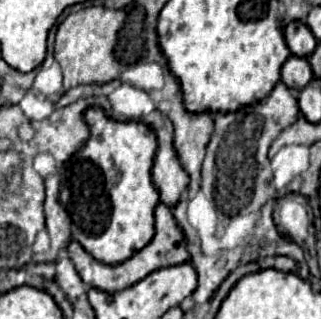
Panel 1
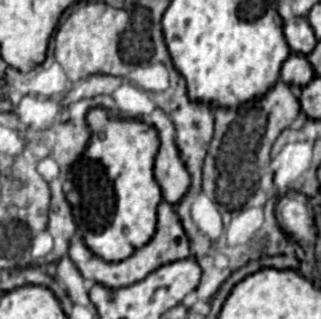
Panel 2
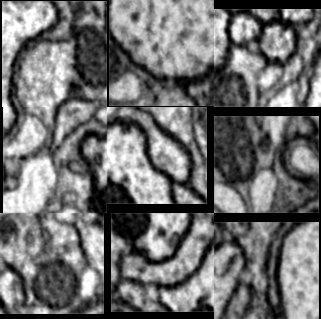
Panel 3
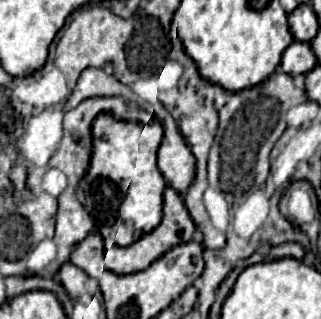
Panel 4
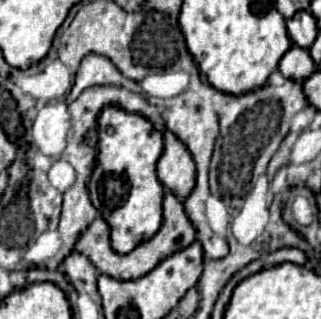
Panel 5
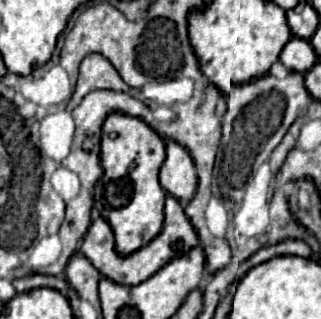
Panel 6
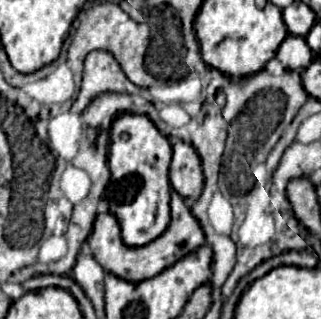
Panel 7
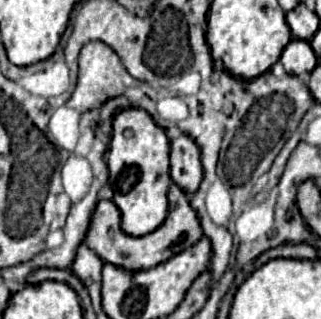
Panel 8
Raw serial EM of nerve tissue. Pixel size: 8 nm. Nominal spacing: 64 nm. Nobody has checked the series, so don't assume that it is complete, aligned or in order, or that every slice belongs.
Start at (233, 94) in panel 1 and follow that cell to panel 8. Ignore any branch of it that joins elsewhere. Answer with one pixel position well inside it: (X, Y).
(247, 29)

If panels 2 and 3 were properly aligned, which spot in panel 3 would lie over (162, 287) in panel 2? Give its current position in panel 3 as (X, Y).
(214, 283)

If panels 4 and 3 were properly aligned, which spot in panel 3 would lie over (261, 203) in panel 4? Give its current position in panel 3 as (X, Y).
(269, 173)

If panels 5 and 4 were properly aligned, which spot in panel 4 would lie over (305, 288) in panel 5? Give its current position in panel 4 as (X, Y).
(307, 280)

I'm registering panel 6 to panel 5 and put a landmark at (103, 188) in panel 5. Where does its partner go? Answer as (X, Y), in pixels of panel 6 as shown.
(103, 194)

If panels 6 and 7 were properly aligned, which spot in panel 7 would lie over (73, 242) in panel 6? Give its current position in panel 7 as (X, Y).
(77, 242)

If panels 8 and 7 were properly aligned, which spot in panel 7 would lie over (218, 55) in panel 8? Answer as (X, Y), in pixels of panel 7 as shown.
(214, 49)

